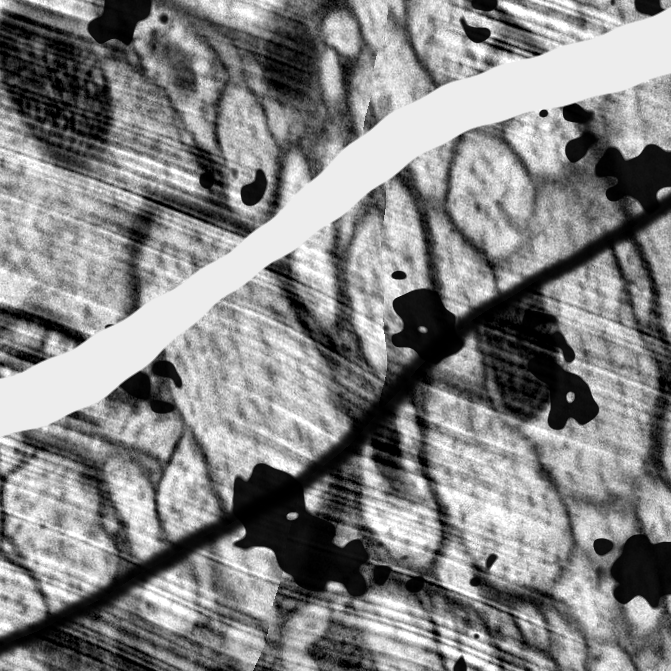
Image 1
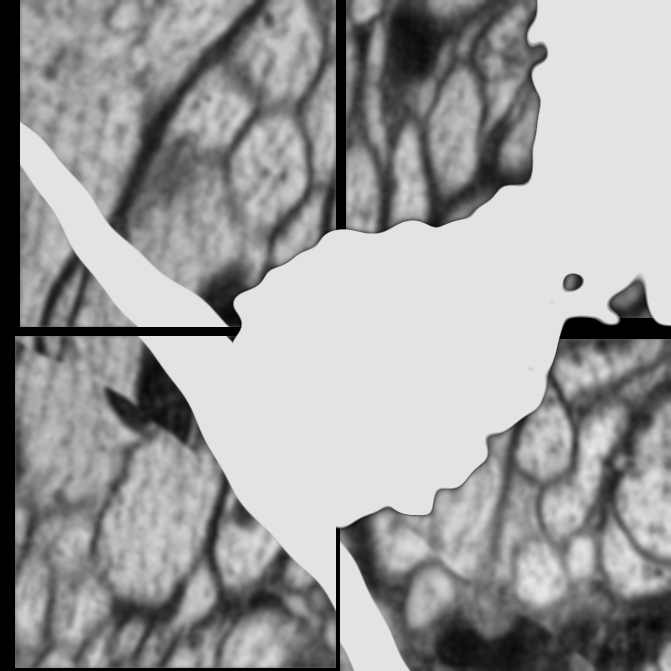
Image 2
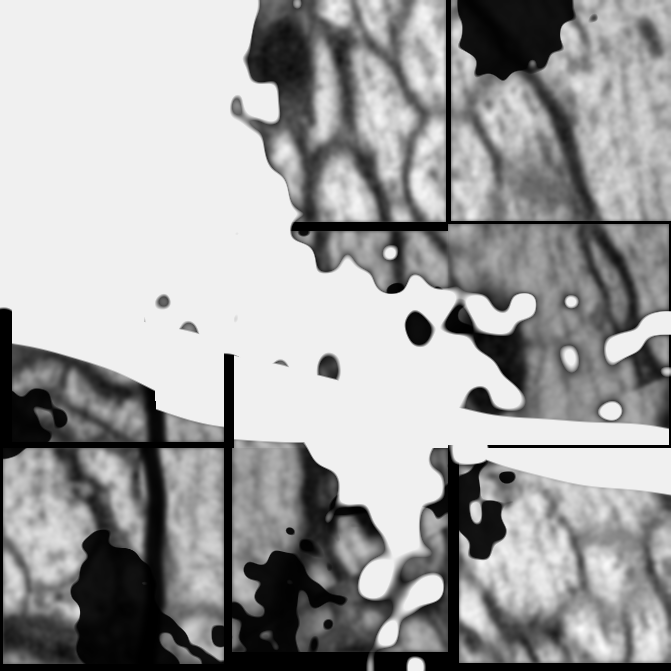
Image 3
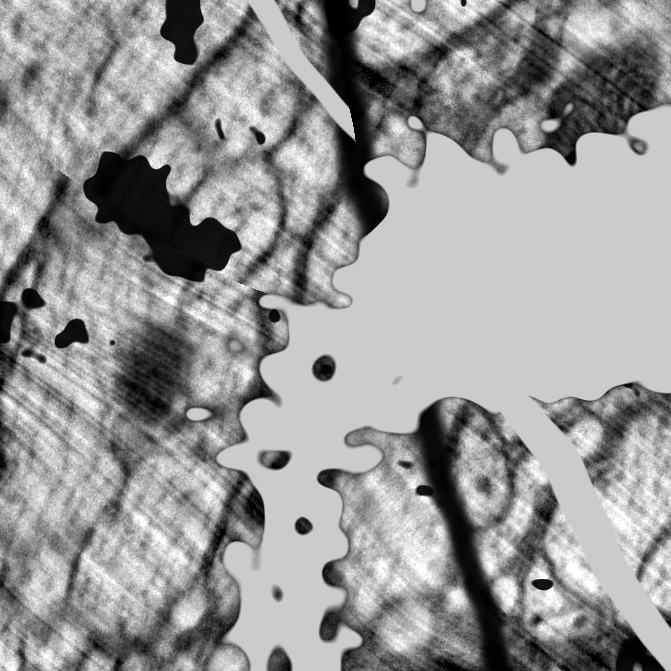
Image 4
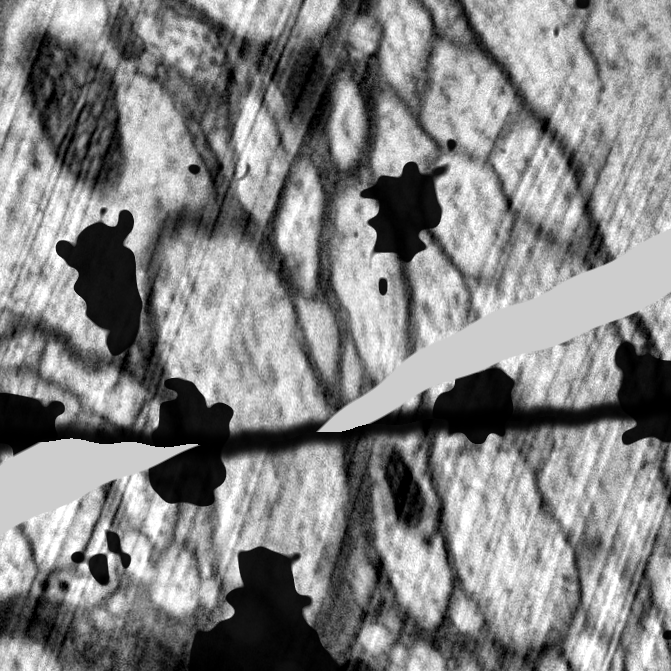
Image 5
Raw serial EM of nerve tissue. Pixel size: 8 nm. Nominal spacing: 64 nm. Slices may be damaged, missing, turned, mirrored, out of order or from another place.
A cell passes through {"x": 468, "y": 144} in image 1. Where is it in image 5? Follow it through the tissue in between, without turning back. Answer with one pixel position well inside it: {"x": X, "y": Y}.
{"x": 464, "y": 209}

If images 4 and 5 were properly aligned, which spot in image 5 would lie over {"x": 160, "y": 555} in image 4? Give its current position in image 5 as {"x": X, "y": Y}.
{"x": 496, "y": 555}

